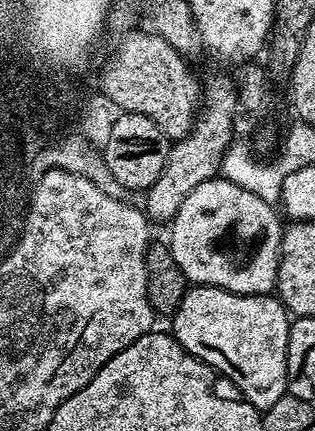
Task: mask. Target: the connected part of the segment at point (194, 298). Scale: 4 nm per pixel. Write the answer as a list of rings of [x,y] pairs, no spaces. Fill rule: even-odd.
[[[197,285],[189,288],[188,293],[184,296],[182,303],[178,307],[178,311],[172,314],[170,324],[172,324],[172,329],[170,328],[171,336],[175,337],[176,342],[182,346],[187,353],[194,355],[199,361],[207,363],[219,376],[221,373],[222,376],[229,377],[229,379],[240,388],[240,390],[238,390],[239,396],[243,398],[243,400],[249,401],[256,409],[263,411],[274,407],[274,403],[278,403],[278,399],[282,399],[288,393],[288,327],[290,324],[290,314],[282,302],[280,302],[279,296],[242,295],[234,291],[219,289],[213,285]]]

